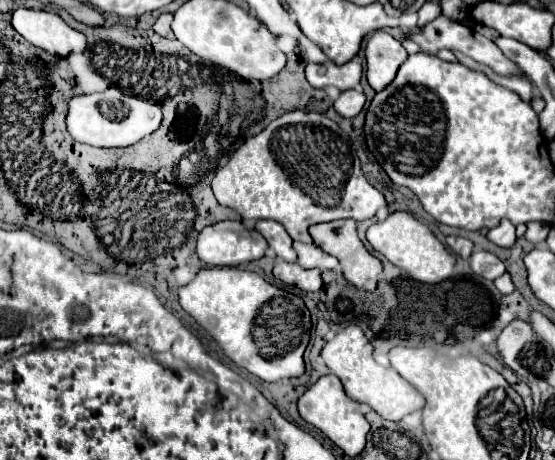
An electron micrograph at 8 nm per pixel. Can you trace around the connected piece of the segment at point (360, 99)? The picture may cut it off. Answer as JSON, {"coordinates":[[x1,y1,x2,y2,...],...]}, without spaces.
{"coordinates":[[344,90,334,102,334,110,344,118,354,118,360,114,364,104,366,104,366,96,362,90]]}

